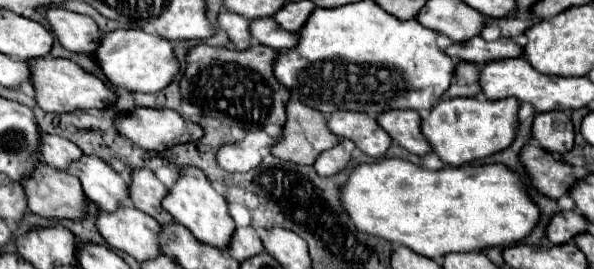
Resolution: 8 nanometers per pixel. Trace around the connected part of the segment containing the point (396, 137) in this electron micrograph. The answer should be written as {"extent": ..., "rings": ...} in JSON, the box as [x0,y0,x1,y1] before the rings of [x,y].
{"extent":[376,110,430,154],"rings":[[[388,110],[376,116],[378,126],[382,126],[390,138],[412,154],[428,154],[430,144],[420,134],[420,116],[414,110]]]}

